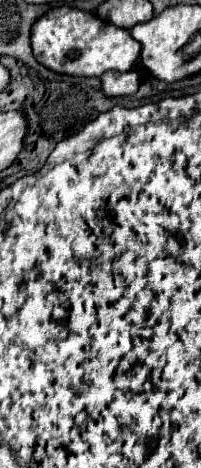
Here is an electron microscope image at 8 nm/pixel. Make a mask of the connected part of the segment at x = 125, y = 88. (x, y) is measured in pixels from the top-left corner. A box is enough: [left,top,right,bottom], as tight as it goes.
[101,72,139,96]

